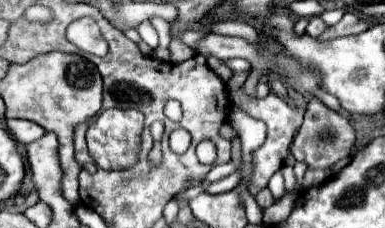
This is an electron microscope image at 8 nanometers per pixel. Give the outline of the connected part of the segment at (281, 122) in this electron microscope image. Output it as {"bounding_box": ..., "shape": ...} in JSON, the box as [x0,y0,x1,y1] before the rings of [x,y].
{"bounding_box":[229,89,305,195],"shape":[[[229,89],[229,99],[231,99],[231,103],[235,107],[239,107],[241,111],[245,111],[247,115],[251,115],[255,119],[261,119],[267,125],[267,139],[265,139],[265,143],[259,149],[253,151],[253,159],[251,159],[253,171],[251,171],[251,179],[249,179],[249,191],[253,195],[257,195],[261,189],[267,187],[271,175],[283,165],[283,161],[285,161],[285,157],[289,153],[289,145],[291,145],[297,129],[303,123],[305,109],[291,107],[287,101],[283,101],[277,95],[267,95],[265,99],[255,99],[255,97],[249,97],[243,89]]]}

